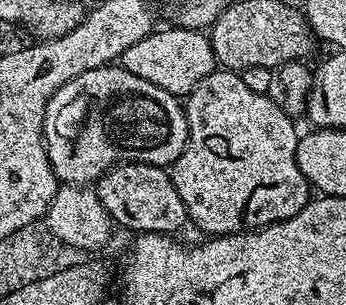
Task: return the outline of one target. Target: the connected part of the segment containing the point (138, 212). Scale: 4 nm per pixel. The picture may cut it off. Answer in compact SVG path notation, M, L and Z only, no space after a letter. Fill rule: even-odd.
M146 162L114 164L97 179L95 189L103 208L113 217L118 227L126 226L142 234L176 235L176 230L187 226L185 205L175 192L175 184L168 169Z

